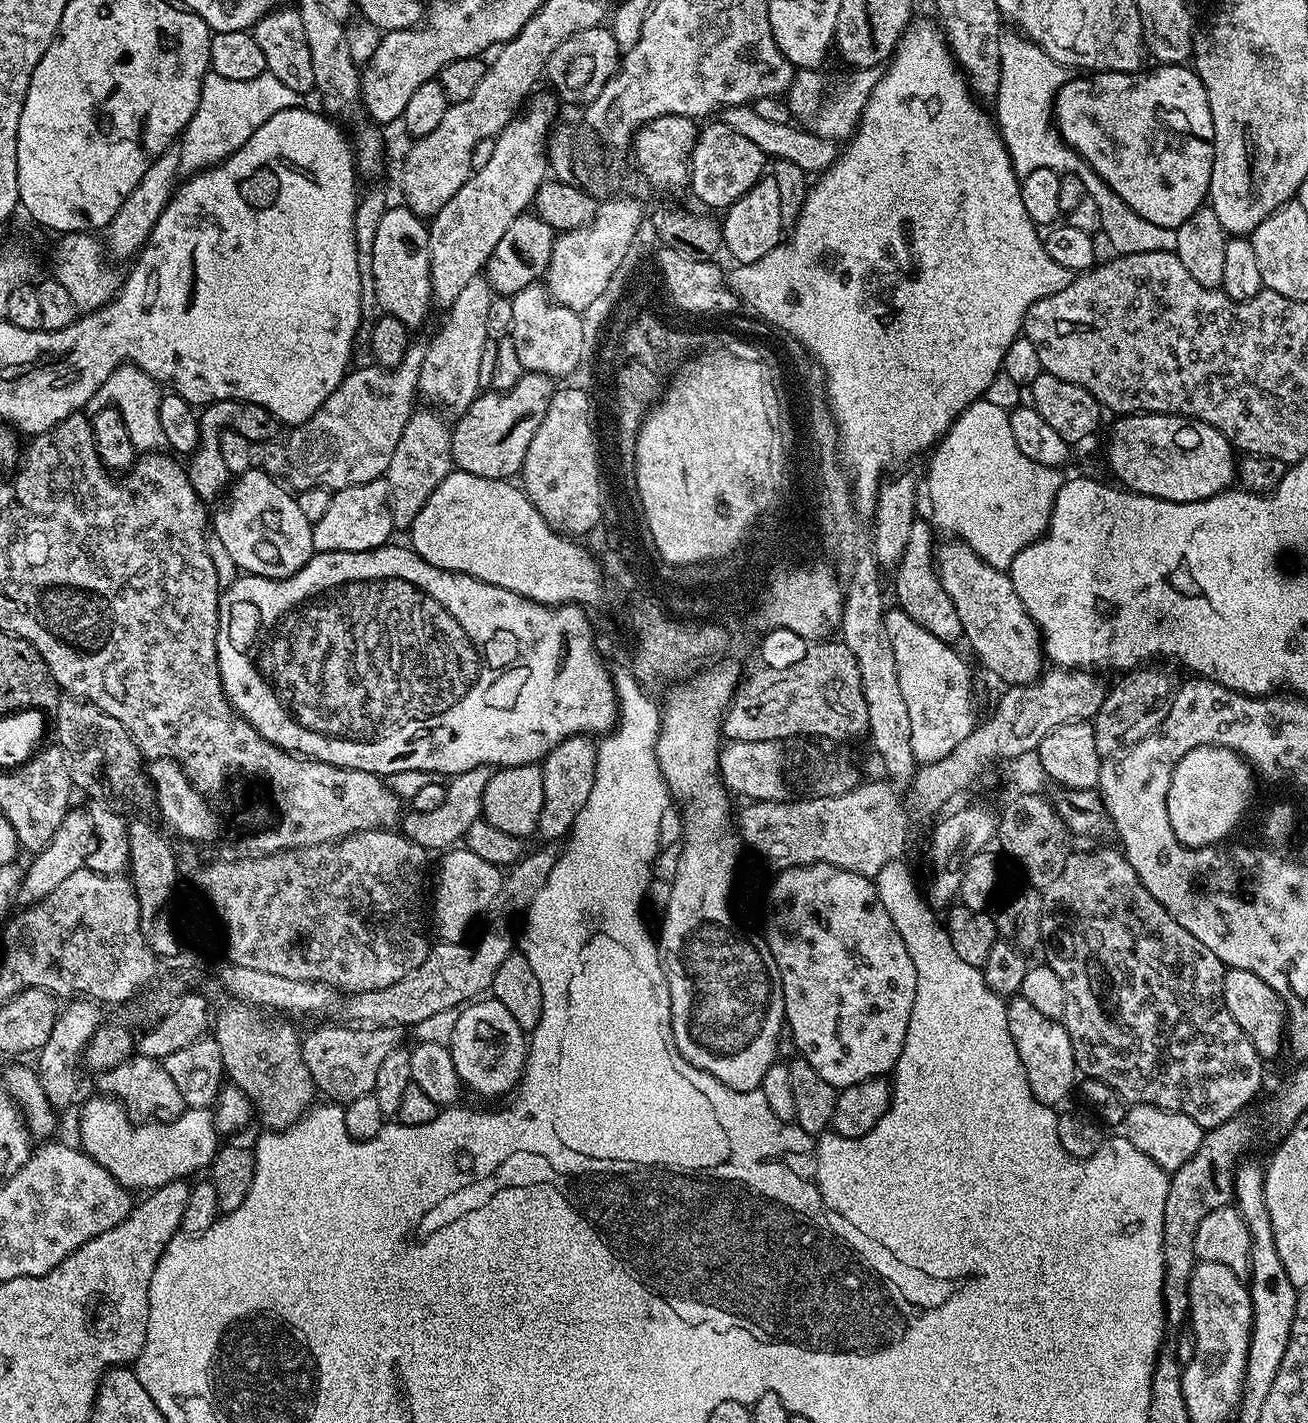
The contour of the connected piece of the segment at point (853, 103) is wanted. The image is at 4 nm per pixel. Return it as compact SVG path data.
M861 68L851 73L848 84L844 84L829 100L824 100L824 80L816 70L800 70L793 75L792 85L786 93L788 108L796 115L795 123L809 132L822 137L847 138L860 123L860 115L864 112L866 102L879 82L882 72L880 68Z

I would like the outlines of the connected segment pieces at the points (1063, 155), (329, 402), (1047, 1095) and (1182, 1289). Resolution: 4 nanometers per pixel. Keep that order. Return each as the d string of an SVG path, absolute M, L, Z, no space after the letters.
M1012 30L1003 31L1000 35L999 62L999 90L994 97L994 118L1017 175L1023 178L1032 170L1053 169L1061 174L1076 176L1083 184L1087 199L1098 207L1099 229L1101 233L1104 232L1111 251L1117 255L1175 252L1178 246L1176 229L1156 226L1130 210L1122 198L1076 151L1064 143L1054 129L1056 96L1070 78L1069 69L1054 62L1026 36Z
M409 343L402 362L391 370L379 366L353 367L344 377L344 381L334 390L334 394L326 398L324 405L306 422L295 425L289 431L292 433L286 436L288 446L286 480L293 489L339 490L381 479L387 473L390 458L394 458L394 446L398 446L398 438L402 438L402 430L406 430L406 422L412 417L414 411L412 403L418 400L418 374L422 370L424 350L423 343Z
M1023 998L1009 999L1007 1005L1010 1038L1014 1038L1014 1046L1018 1050L1018 1058L1022 1058L1022 1066L1026 1070L1034 1098L1038 1098L1040 1104L1060 1106L1071 1094L1072 1083L1076 1084L1078 1080L1070 1034L1061 1021L1046 1018L1046 1014L1041 1014Z
M1241 1114L1222 1122L1222 1126L1207 1129L1198 1150L1194 1150L1192 1157L1178 1171L1171 1173L1162 1218L1162 1298L1164 1322L1169 1329L1181 1327L1188 1316L1190 1278L1198 1263L1194 1250L1194 1234L1198 1225L1210 1210L1226 1208L1233 1203L1234 1177L1238 1167L1236 1155L1246 1151L1256 1140L1256 1128L1246 1117Z

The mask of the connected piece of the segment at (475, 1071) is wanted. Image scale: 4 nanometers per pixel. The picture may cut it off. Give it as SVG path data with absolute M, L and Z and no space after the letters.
M480 998L469 1003L452 1024L453 1068L461 1085L480 1096L504 1096L519 1085L528 1060L525 1032L514 1022L510 1010L495 998Z

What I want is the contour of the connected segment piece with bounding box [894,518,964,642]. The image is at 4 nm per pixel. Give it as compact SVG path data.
M917 518L910 526L910 534L906 537L906 550L902 550L900 563L894 569L896 575L896 600L895 603L922 630L928 630L934 634L934 638L942 638L949 642L959 641L963 637L962 622L958 622L958 610L954 610L954 602L950 594L940 581L940 573L936 571L934 563L934 543L932 544L932 532L934 528L927 519Z

